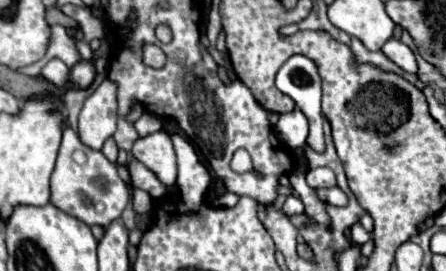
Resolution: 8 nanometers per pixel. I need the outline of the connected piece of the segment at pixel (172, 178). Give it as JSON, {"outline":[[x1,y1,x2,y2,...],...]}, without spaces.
{"outline":[[164,131,152,133,144,139,138,139,132,147,132,155,144,163,154,175,166,185,168,193,176,191,176,155,170,141,170,135]]}

